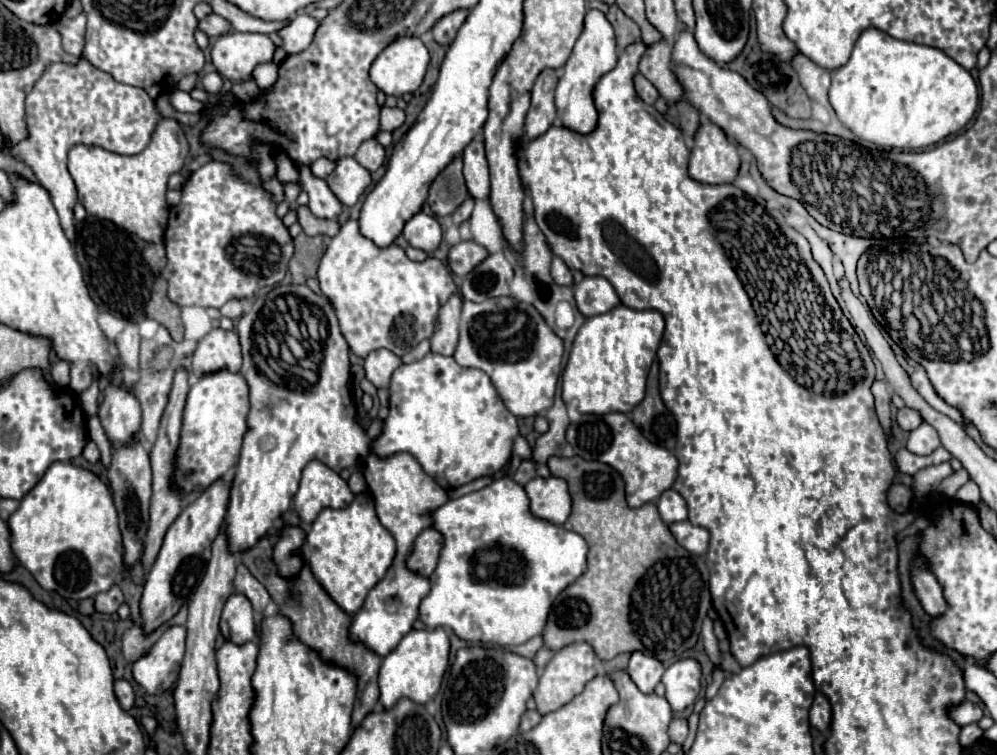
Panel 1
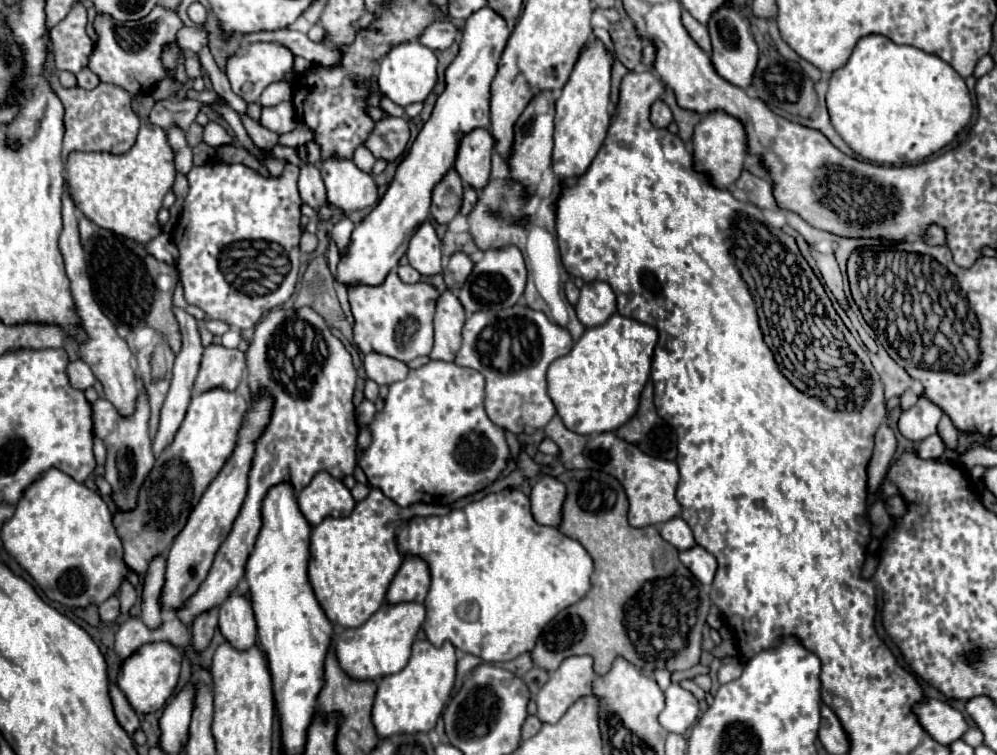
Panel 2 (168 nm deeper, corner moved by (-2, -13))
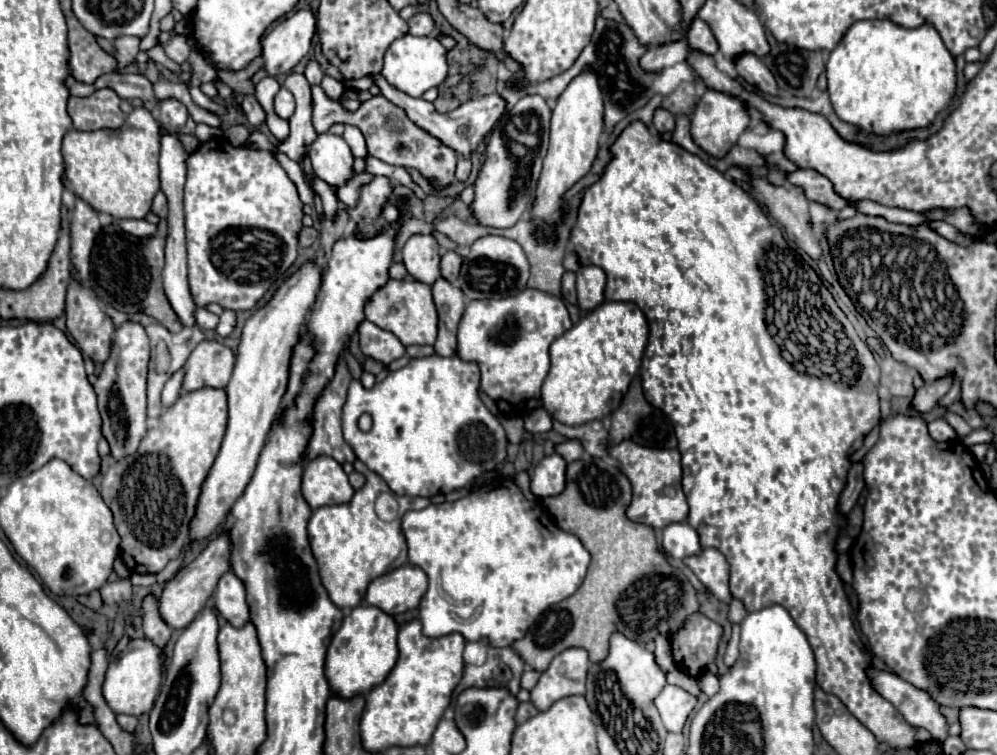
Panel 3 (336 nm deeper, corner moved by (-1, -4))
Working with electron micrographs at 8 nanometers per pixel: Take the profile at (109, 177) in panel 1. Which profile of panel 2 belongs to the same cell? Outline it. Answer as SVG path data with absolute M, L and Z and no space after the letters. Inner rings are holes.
M143 123L133 147L127 153L79 153L73 151L67 159L69 195L79 211L103 229L115 231L137 243L147 243L161 233L157 213L165 193L175 181L173 151L161 127Z

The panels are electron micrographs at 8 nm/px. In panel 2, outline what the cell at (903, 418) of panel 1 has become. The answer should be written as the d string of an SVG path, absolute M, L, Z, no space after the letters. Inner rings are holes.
M919 397L919 401L901 413L899 417L899 431L911 441L923 441L925 437L937 433L937 423L943 411L931 403L927 397Z

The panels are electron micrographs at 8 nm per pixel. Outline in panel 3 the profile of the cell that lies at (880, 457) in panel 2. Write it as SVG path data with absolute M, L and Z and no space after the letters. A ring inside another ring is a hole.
M856 462L850 472L848 472L848 484L842 492L842 498L840 498L840 504L838 504L838 510L842 514L848 514L854 504L858 502L862 490L866 488L866 482L864 482L864 464L862 462Z

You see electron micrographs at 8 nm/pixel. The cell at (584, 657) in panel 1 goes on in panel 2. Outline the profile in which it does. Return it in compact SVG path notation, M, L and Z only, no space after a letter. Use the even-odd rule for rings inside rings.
M567 657L539 689L535 699L537 717L543 723L557 723L577 699L591 695L593 677L595 673L591 657Z

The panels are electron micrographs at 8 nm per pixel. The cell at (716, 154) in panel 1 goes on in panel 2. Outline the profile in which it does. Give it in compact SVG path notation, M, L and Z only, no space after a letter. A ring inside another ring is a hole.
M711 111L707 113L697 125L693 133L693 157L695 157L695 169L701 173L711 175L711 183L719 189L727 189L737 181L737 177L743 171L743 161L747 157L747 139L745 139L745 127L739 119L725 111Z

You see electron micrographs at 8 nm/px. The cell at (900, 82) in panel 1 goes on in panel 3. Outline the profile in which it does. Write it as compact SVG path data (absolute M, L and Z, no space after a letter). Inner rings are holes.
M860 20L850 26L842 42L830 52L826 62L828 94L840 120L866 134L890 136L894 132L928 128L936 116L950 106L956 94L956 64L938 32L926 24L914 30L892 24L890 20Z

